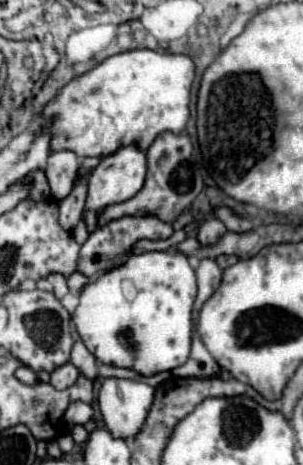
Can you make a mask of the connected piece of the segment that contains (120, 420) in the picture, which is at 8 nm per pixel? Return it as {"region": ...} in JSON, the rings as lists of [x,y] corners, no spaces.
{"region":[[[105,378],[99,388],[99,408],[113,436],[135,436],[153,402],[153,388],[135,380]]]}

